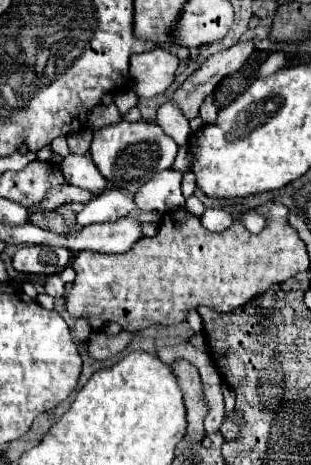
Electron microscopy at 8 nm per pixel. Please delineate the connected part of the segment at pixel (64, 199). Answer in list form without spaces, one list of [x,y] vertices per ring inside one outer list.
[[[59,185],[59,187],[51,187],[51,191],[47,193],[47,199],[35,207],[35,211],[47,211],[47,209],[55,209],[63,203],[73,203],[73,201],[79,201],[79,203],[89,203],[95,195],[81,189],[81,187],[75,187],[75,185]]]

